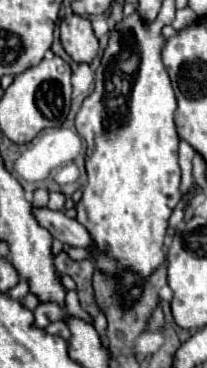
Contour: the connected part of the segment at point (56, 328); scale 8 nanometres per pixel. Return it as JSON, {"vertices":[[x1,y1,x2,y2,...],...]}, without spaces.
{"vertices":[[53,322,53,324,49,324,47,328,45,328,49,334,55,334,55,336,61,336,61,338,65,338,65,340,69,340,71,338,71,332,69,332,69,326,65,324,65,322]]}

